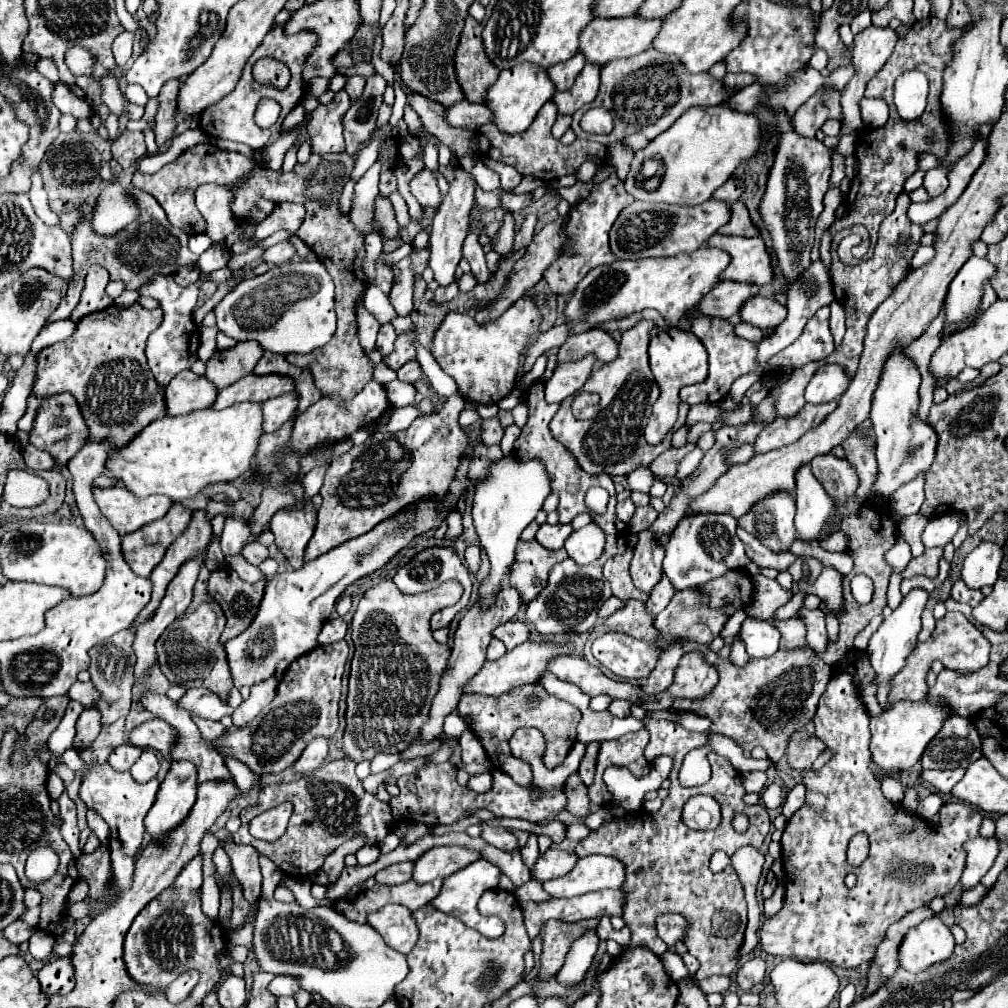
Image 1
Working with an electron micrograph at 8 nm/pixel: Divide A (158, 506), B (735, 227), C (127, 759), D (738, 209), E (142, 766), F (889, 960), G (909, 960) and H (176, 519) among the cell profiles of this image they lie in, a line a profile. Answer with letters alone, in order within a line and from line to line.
A
B D
C
E
F
G
H

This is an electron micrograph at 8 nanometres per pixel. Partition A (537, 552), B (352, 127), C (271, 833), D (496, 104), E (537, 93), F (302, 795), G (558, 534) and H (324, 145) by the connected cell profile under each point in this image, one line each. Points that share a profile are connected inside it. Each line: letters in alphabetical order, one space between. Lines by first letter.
A
B
C
D E
F
G
H

